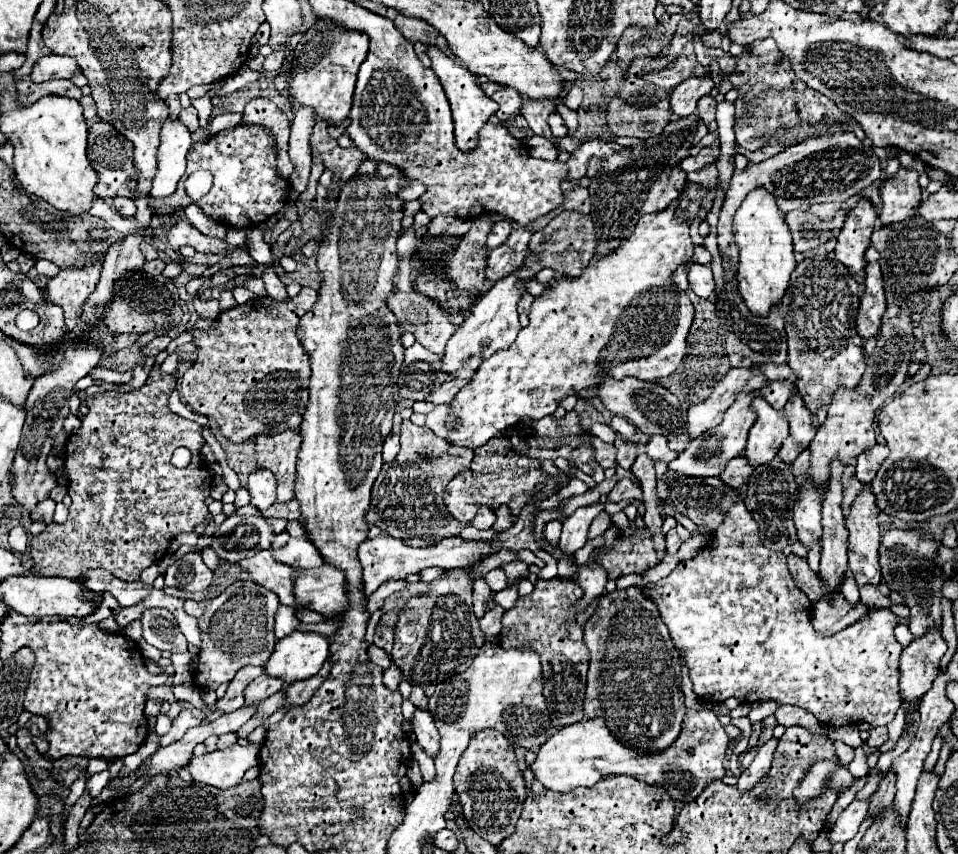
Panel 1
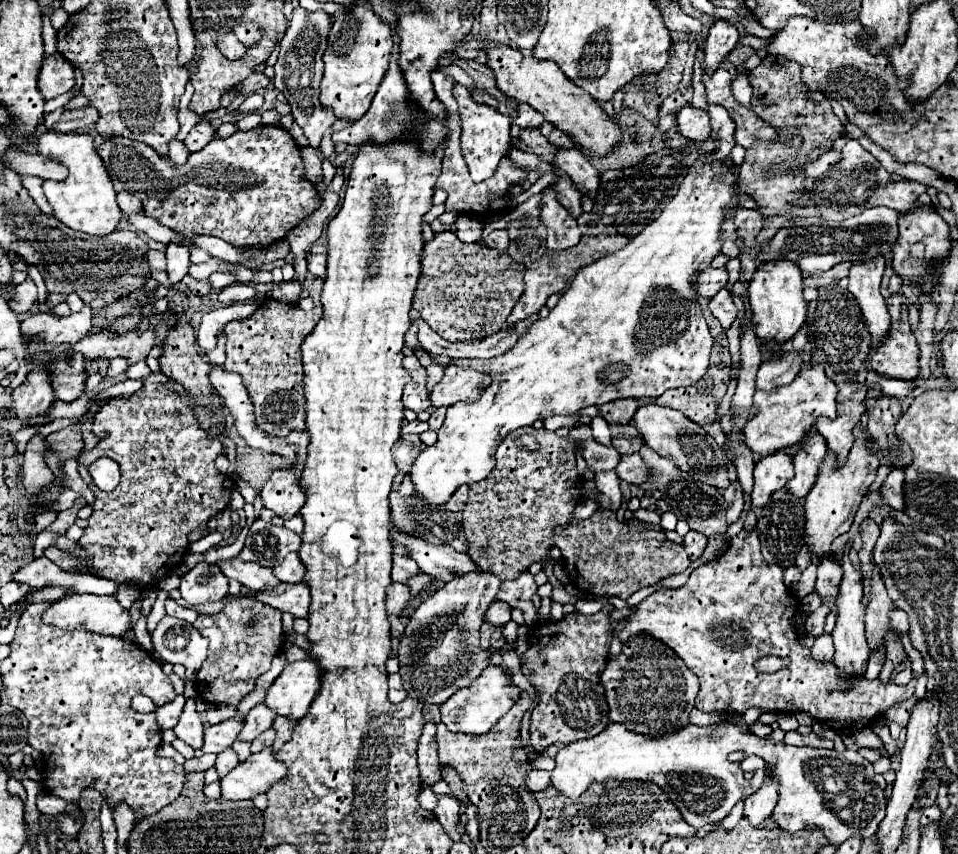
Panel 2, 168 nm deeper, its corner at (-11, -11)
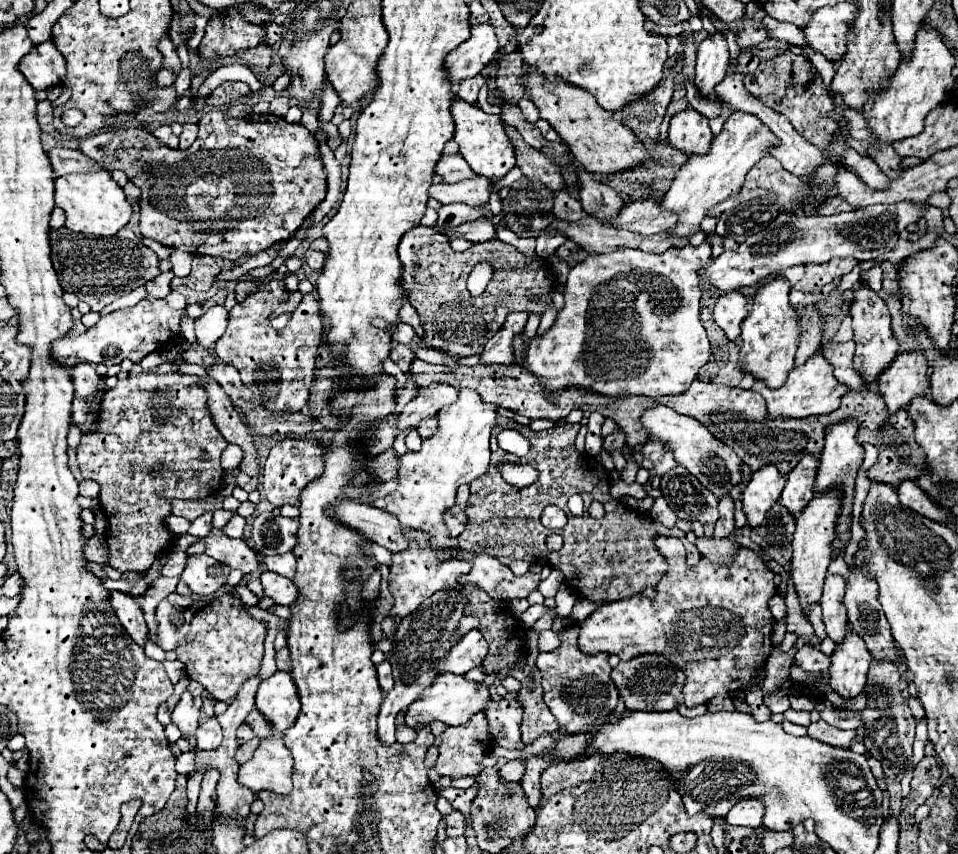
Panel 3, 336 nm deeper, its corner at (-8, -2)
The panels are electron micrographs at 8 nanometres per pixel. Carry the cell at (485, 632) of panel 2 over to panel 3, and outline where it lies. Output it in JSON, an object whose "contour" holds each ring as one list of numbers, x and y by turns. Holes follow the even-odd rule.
{"contour":[[470,630,460,644,456,644,444,658,436,662,438,674,466,674,474,666,480,666,488,654,488,644,478,630]]}

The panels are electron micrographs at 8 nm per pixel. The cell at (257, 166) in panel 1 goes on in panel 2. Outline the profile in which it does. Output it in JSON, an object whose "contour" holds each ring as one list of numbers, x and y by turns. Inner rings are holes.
{"contour":[[259,125,251,131,237,131,227,139,213,137,201,151,191,153,185,167,173,167,169,159,161,159,157,151,139,141,125,137,109,137,97,147,99,157,115,185,115,191,129,191,143,201,145,215,157,219,181,235,213,235,235,247,267,247,283,239,301,219,319,207,315,187,303,177,299,147,293,137,275,125]]}

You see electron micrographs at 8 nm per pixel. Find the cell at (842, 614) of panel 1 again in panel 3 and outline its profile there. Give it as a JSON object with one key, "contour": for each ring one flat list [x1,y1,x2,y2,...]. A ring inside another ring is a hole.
{"contour":[[806,644,804,648,800,648,796,652,794,664,800,666,802,670,806,670,806,672,822,672,822,670,830,668,830,658,826,654,822,654,818,646]]}

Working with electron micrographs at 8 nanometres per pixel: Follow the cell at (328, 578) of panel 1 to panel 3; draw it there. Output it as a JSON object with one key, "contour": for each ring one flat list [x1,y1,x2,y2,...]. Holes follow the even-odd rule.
{"contour":[[266,570,266,572,262,572,260,582,264,588,264,596,272,598,276,604,284,604,284,606,294,604,296,596,298,596,298,588,294,586,292,580,282,578,282,576]]}

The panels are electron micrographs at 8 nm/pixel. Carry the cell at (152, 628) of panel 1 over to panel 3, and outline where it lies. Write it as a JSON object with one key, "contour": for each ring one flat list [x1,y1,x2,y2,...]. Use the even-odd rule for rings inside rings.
{"contour":[[162,600,156,608,156,618,158,618,158,646,162,650,174,650,178,642,182,642,182,638,186,638,188,634,192,612,188,608]]}

